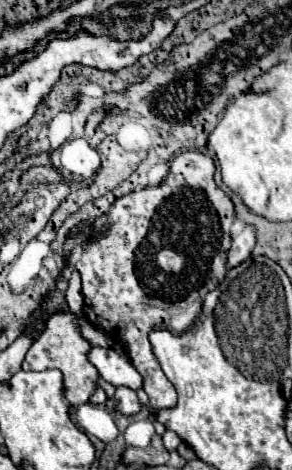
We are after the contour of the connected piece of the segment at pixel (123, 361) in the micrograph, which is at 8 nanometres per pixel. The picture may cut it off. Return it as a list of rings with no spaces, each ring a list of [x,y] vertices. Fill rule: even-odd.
[[[92,347],[92,351],[88,353],[88,359],[98,369],[100,377],[114,387],[130,387],[132,391],[138,391],[144,383],[142,375],[134,369],[126,353],[118,353],[114,349]]]

